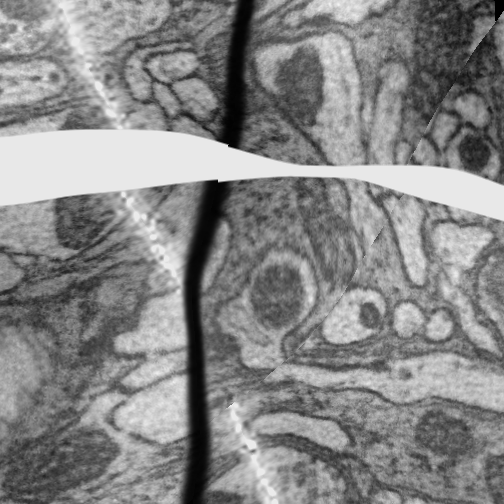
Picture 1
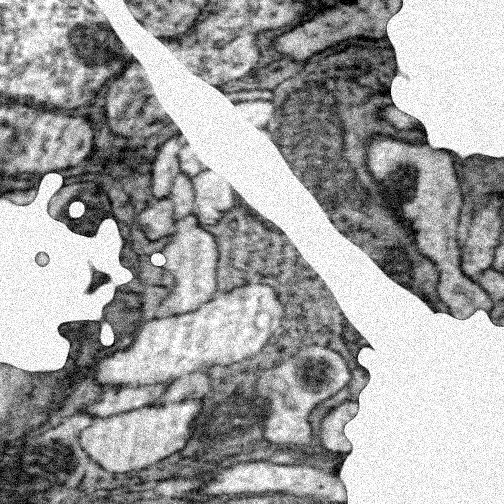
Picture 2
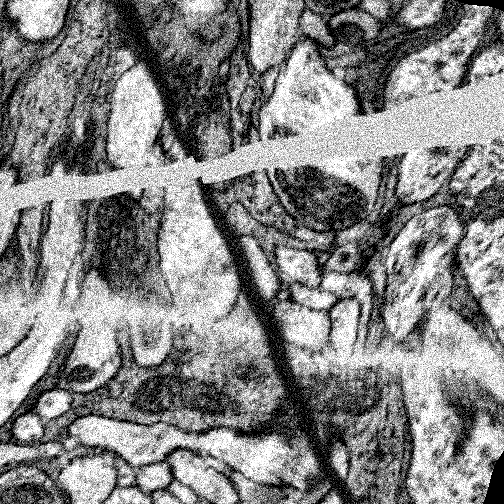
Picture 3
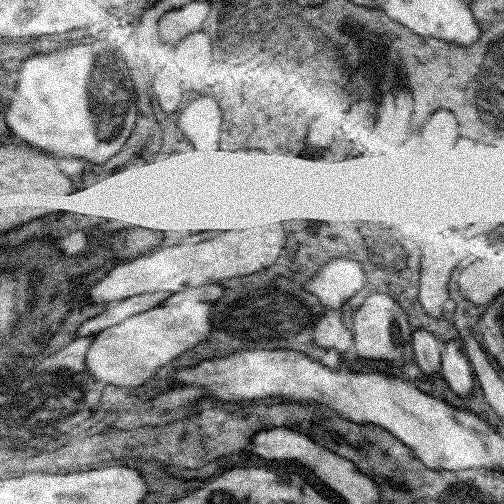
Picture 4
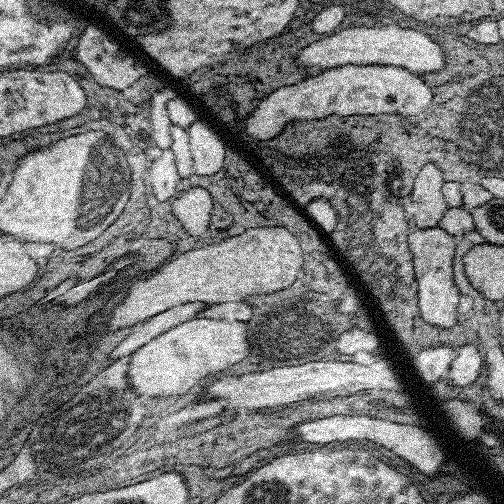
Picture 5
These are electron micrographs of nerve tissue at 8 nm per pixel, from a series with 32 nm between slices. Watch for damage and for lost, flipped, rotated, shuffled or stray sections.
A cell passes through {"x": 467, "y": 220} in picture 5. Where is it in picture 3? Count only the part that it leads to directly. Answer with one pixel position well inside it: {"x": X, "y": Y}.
{"x": 157, "y": 476}

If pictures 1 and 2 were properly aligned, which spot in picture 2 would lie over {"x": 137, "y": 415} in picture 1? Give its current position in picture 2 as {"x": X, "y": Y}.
{"x": 101, "y": 438}

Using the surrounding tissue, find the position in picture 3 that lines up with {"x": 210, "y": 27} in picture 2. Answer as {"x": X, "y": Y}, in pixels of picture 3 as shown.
{"x": 442, "y": 288}

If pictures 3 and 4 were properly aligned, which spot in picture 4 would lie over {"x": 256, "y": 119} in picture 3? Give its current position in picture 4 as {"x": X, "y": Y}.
{"x": 107, "y": 162}

